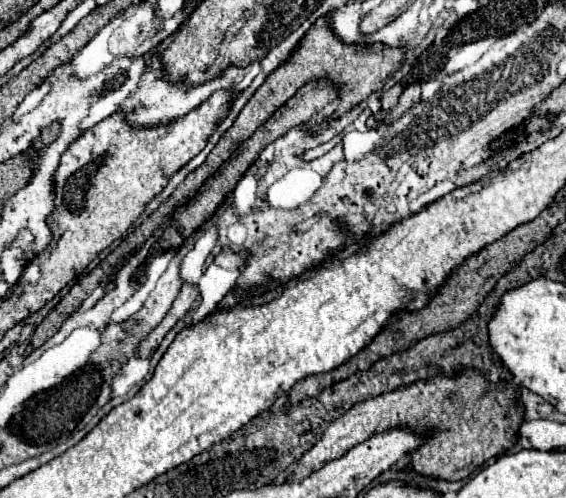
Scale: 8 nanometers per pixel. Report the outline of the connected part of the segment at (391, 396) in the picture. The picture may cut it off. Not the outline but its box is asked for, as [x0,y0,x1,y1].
[294,369,524,481]

